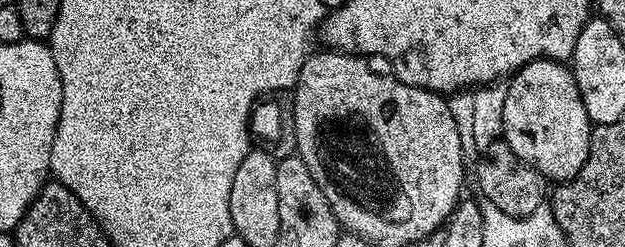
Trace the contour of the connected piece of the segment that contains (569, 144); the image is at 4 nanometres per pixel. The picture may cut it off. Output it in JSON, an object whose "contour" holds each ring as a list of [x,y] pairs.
{"contour":[[[560,61],[527,63],[508,78],[503,99],[503,140],[550,182],[570,181],[587,163],[593,125],[572,68]]]}

